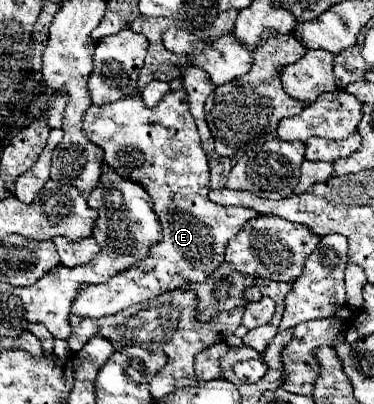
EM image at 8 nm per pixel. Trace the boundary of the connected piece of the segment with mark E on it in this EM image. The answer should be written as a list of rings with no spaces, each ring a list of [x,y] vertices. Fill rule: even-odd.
[[[172,90],[160,100],[158,106],[146,108],[140,98],[140,92],[136,92],[136,94],[126,96],[124,100],[88,108],[84,116],[84,124],[82,124],[86,136],[94,144],[102,146],[106,164],[110,164],[124,178],[132,176],[132,180],[140,182],[146,188],[146,192],[152,196],[154,210],[162,222],[162,240],[156,246],[152,246],[152,252],[144,260],[146,268],[134,266],[120,272],[106,284],[86,284],[84,288],[80,288],[80,292],[76,294],[76,300],[72,302],[74,316],[80,316],[80,318],[112,316],[120,310],[126,310],[132,304],[146,302],[150,298],[160,296],[162,292],[182,288],[186,282],[204,282],[216,270],[216,266],[224,260],[226,242],[238,234],[238,230],[248,218],[258,216],[250,208],[220,206],[208,200],[208,176],[210,176],[208,158],[200,146],[200,136],[198,136],[194,118],[184,100],[186,100],[184,90]]]

